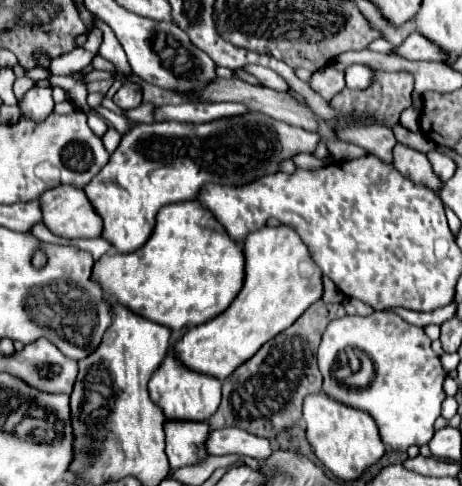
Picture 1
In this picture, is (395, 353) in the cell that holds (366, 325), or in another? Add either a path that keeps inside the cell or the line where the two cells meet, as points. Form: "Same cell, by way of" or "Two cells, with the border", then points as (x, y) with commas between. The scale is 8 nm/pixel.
Same cell, by way of (378, 339)

